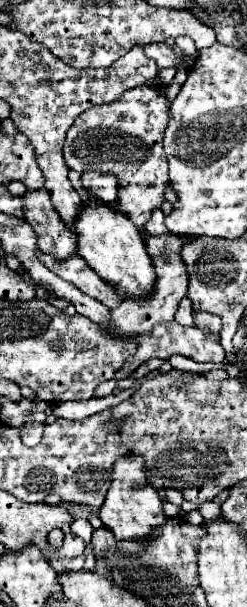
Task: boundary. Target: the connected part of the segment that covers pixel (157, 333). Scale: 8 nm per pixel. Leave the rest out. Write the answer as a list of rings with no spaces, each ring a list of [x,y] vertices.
[[[176,320],[174,322],[168,322],[168,324],[156,324],[152,328],[152,332],[148,332],[144,336],[134,336],[134,342],[138,344],[138,354],[130,356],[130,360],[124,362],[124,366],[114,374],[116,380],[128,378],[132,372],[138,370],[138,366],[142,366],[148,360],[154,360],[154,358],[158,358],[158,360],[170,360],[170,356],[174,356],[174,354],[186,356],[186,358],[190,358],[194,362],[214,362],[214,364],[220,364],[224,360],[224,348],[220,344],[210,342],[204,336],[204,332],[200,332],[196,326],[184,328]]]

